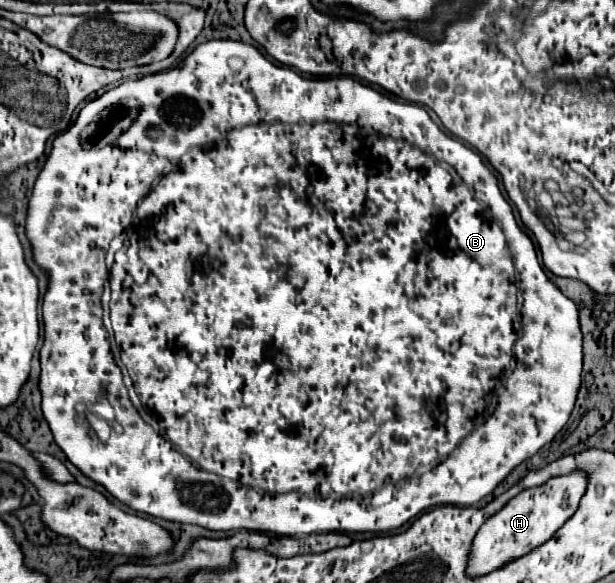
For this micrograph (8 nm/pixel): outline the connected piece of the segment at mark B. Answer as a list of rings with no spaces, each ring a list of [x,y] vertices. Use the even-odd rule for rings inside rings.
[[[207,41],[185,55],[177,67],[129,79],[127,83],[89,101],[81,109],[77,121],[53,141],[53,149],[29,199],[25,235],[31,243],[35,263],[47,273],[47,291],[43,297],[45,339],[39,353],[39,391],[43,395],[43,417],[51,427],[55,443],[83,475],[103,485],[115,499],[133,511],[159,519],[199,525],[213,531],[247,529],[299,538],[323,531],[387,533],[399,529],[409,519],[431,507],[469,507],[491,495],[517,465],[531,459],[543,445],[553,441],[553,437],[565,427],[581,385],[583,353],[577,307],[541,269],[533,241],[519,229],[509,203],[499,191],[498,178],[481,161],[481,157],[463,142],[445,135],[419,105],[389,99],[349,75],[328,78],[299,75],[289,67],[271,63],[253,45],[243,41]],[[135,103],[139,103],[141,111],[133,125],[123,131],[123,117],[119,111],[121,107],[135,107]],[[149,193],[153,193],[151,215],[147,215],[143,223],[135,223],[139,217],[135,215],[135,207]],[[127,225],[135,225],[139,231],[135,231],[135,235],[127,235],[123,243],[123,235],[115,235],[119,235]],[[105,261],[111,268],[109,281],[106,282]],[[117,364],[125,375],[124,368],[127,368],[135,393],[149,413],[155,415],[165,435],[159,435],[159,431],[141,419],[127,395]],[[101,389],[105,389],[115,409],[115,425],[121,427],[113,429],[105,443],[94,436],[85,415],[78,413],[79,410],[88,410],[80,403],[93,401]]]

